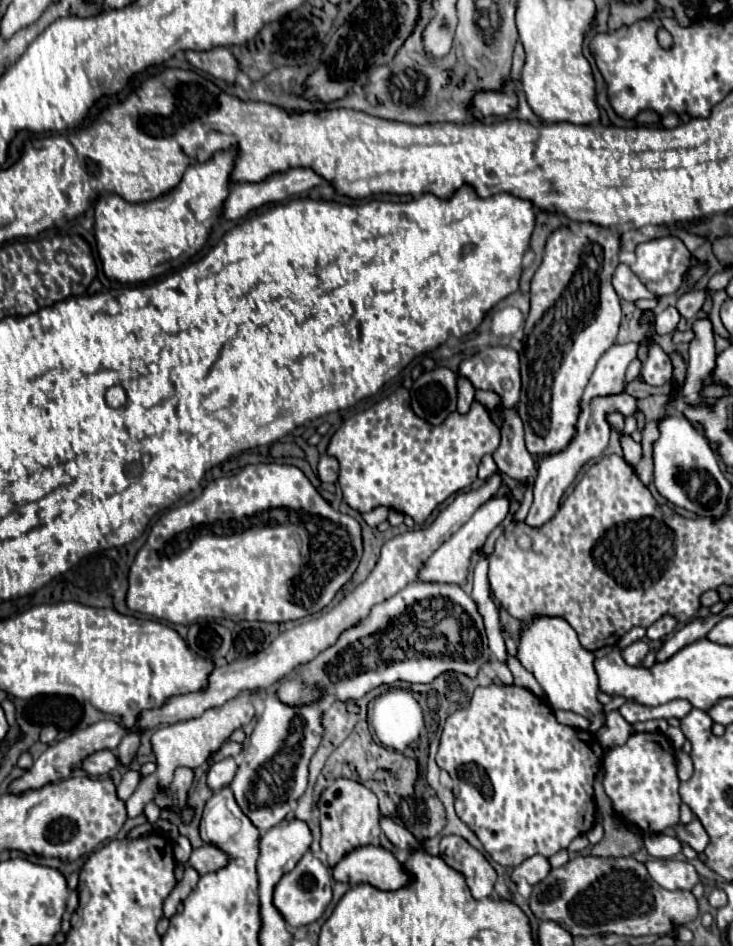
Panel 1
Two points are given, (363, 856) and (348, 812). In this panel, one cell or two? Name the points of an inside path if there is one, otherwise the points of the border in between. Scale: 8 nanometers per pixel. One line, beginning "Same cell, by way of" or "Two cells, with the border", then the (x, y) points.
Two cells, with the border (331, 870), (348, 853), (358, 849), (358, 847), (365, 847), (366, 845), (380, 846)

